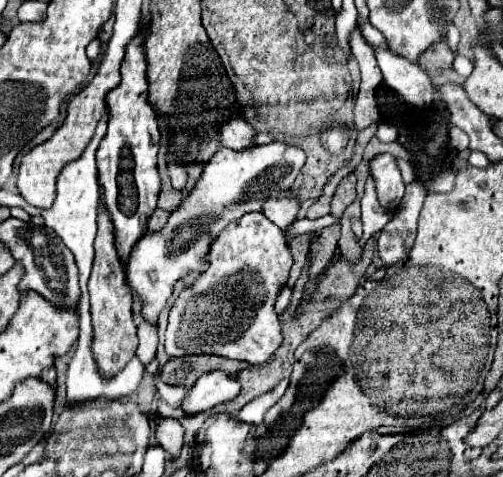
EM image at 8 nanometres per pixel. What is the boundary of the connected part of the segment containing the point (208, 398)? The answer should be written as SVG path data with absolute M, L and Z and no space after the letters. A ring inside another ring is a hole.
M211 371L201 375L197 383L189 389L189 395L181 403L181 409L187 415L197 415L201 411L209 411L215 405L233 399L237 393L239 383L235 377L229 377L223 371Z

